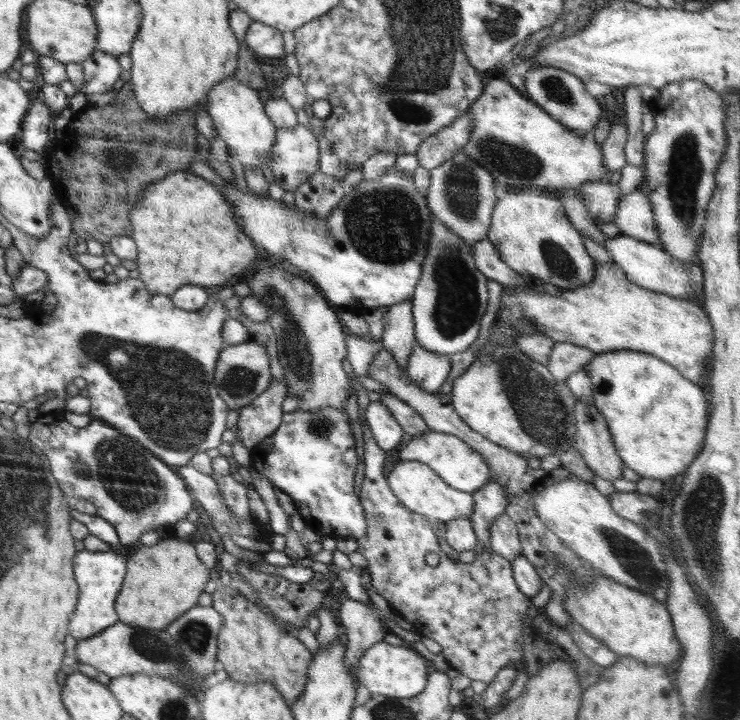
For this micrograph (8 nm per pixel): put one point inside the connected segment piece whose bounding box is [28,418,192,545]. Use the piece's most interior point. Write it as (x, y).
(134, 491)

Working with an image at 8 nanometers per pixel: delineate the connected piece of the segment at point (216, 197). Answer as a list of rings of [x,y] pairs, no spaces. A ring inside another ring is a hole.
[[[190,170],[170,173],[142,189],[130,209],[129,218],[133,230],[131,237],[138,250],[135,259],[137,270],[150,294],[170,296],[184,285],[229,285],[230,278],[246,274],[255,259],[260,257],[259,247],[238,226],[234,208],[226,202],[221,188],[196,176]]]

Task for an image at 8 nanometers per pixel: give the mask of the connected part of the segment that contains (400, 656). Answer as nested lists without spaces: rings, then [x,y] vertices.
[[[385,640],[370,646],[358,661],[357,682],[372,694],[384,697],[412,698],[426,686],[431,665],[413,648],[392,645]]]

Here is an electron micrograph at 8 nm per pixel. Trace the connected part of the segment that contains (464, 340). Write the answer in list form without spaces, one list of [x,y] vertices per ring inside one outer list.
[[[430,217],[428,250],[411,298],[415,344],[432,353],[449,356],[468,349],[478,338],[480,318],[488,308],[488,280],[475,266],[470,245],[442,221]]]

